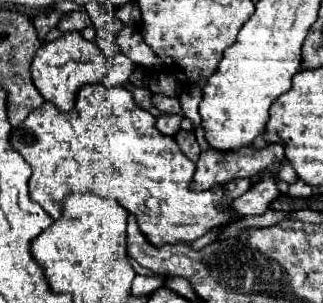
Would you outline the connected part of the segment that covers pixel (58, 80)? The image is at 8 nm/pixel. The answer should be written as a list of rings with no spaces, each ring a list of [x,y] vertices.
[[[80,32],[64,34],[54,42],[44,42],[32,60],[32,82],[46,102],[54,104],[60,112],[74,110],[76,94],[86,84],[96,84],[106,78],[110,70],[108,58],[102,54],[96,42],[82,38]]]

